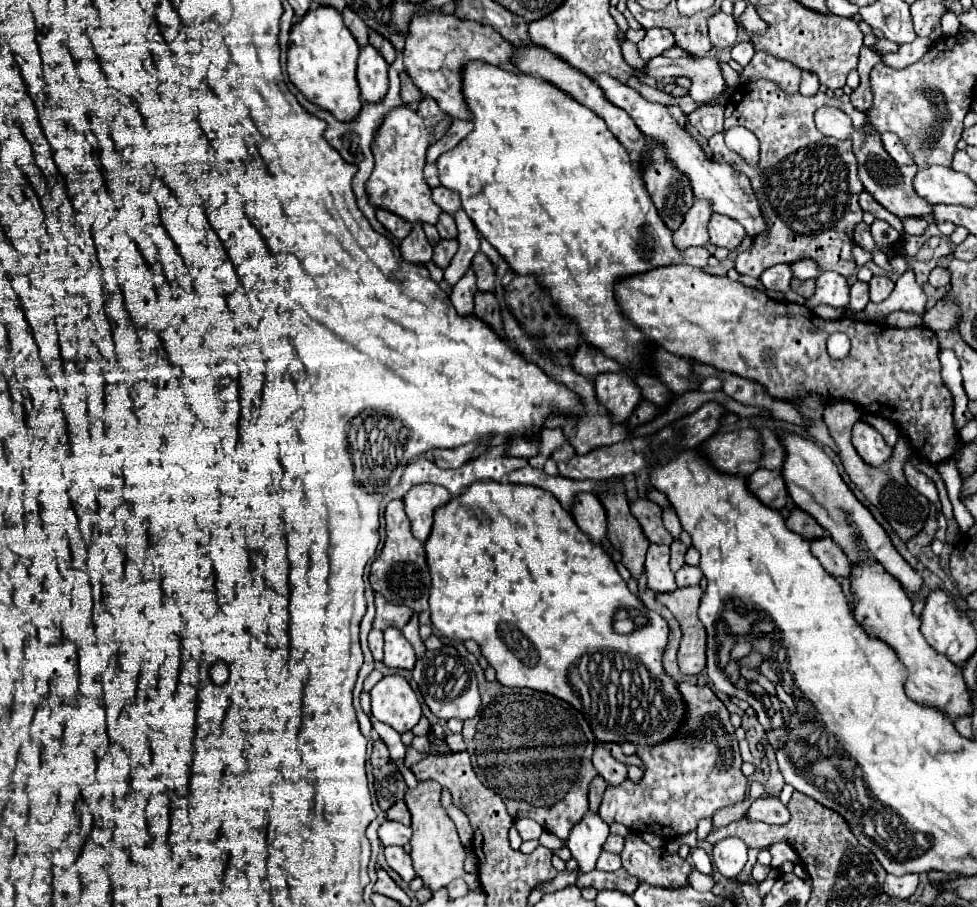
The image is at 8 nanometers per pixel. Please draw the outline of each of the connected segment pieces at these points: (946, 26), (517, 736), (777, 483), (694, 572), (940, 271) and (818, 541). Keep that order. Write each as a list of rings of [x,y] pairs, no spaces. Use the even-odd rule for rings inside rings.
[[[948,12],[942,18],[942,32],[944,34],[958,34],[958,26],[960,26],[960,22],[958,22],[958,18],[956,18],[954,12]]]
[[[478,668],[478,688],[482,710],[474,718],[466,720],[462,730],[476,776],[484,786],[498,792],[514,820],[532,818],[560,840],[566,840],[572,826],[588,810],[588,784],[596,776],[596,768],[592,764],[596,738],[590,724],[576,708],[552,694],[528,688],[504,688],[498,680],[488,682],[482,668]]]
[[[758,468],[754,474],[748,476],[746,484],[748,484],[748,490],[758,500],[762,500],[762,504],[766,504],[768,508],[780,510],[786,506],[786,484],[780,472]]]
[[[684,564],[678,572],[676,572],[676,584],[678,586],[698,586],[698,582],[702,580],[702,570],[698,566],[688,566]]]
[[[936,266],[932,272],[930,272],[930,280],[928,280],[934,288],[942,288],[942,286],[948,286],[950,284],[950,272],[946,268],[940,268]]]
[[[830,536],[812,538],[810,550],[832,576],[842,576],[842,578],[850,576],[850,564],[846,560],[846,554],[838,548],[838,544]]]

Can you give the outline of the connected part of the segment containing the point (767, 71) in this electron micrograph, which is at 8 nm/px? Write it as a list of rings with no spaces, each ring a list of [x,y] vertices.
[[[756,52],[750,64],[744,66],[744,70],[740,72],[738,80],[740,84],[742,82],[746,84],[758,78],[764,78],[764,80],[772,80],[782,92],[794,94],[799,90],[800,76],[802,76],[802,70],[796,68],[796,64],[788,60],[780,60],[768,52]]]

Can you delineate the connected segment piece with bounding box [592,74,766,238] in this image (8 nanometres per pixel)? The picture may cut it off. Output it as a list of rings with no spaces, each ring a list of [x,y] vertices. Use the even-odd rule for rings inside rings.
[[[598,74],[598,76],[592,76],[596,80],[596,84],[600,84],[600,88],[604,90],[606,98],[626,110],[630,114],[630,118],[636,122],[636,126],[650,138],[662,142],[666,148],[668,148],[668,158],[674,162],[674,166],[684,172],[690,182],[692,182],[692,190],[694,190],[694,196],[698,200],[708,200],[712,204],[712,210],[718,212],[718,214],[726,214],[734,220],[738,220],[750,238],[754,238],[756,234],[764,232],[766,226],[764,226],[764,220],[762,220],[762,214],[760,214],[760,208],[758,208],[758,200],[752,192],[752,186],[750,186],[750,180],[748,176],[740,174],[738,170],[734,170],[732,166],[728,164],[722,164],[722,162],[712,162],[706,152],[700,148],[700,144],[688,134],[686,128],[678,126],[672,116],[668,114],[666,106],[662,104],[654,104],[654,102],[648,102],[640,96],[638,90],[626,86],[626,84],[620,84],[618,80],[614,80],[612,76],[608,74]]]

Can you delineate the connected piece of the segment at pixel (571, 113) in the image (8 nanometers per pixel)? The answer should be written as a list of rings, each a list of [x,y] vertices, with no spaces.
[[[470,60],[468,64],[464,64],[462,68],[462,94],[466,100],[466,106],[472,114],[472,124],[474,130],[460,142],[456,144],[452,150],[444,152],[438,160],[438,174],[440,174],[440,184],[456,190],[462,198],[462,208],[464,212],[472,218],[474,226],[480,230],[480,234],[504,256],[504,260],[510,264],[510,268],[516,274],[538,274],[540,284],[544,284],[552,296],[552,300],[558,304],[560,312],[566,316],[574,316],[582,336],[588,344],[600,348],[606,356],[614,358],[614,360],[622,360],[628,366],[634,366],[634,360],[640,362],[648,352],[648,344],[652,344],[650,338],[646,338],[636,326],[632,326],[628,320],[624,320],[624,316],[620,314],[620,308],[614,300],[614,282],[618,278],[630,276],[630,274],[640,274],[658,266],[666,266],[666,264],[690,264],[696,268],[706,268],[708,266],[708,258],[710,252],[704,246],[698,246],[696,250],[686,250],[684,254],[678,252],[672,244],[672,230],[662,222],[662,218],[656,212],[656,206],[652,204],[652,198],[648,196],[648,190],[644,188],[644,206],[642,206],[642,198],[640,196],[640,186],[642,186],[642,176],[638,170],[634,170],[632,162],[628,160],[628,152],[624,152],[624,146],[620,144],[620,140],[616,140],[616,136],[612,136],[612,132],[608,132],[608,126],[604,124],[604,120],[600,120],[600,116],[592,114],[588,108],[584,108],[580,102],[574,102],[572,98],[566,96],[566,92],[560,92],[560,88],[554,88],[554,84],[548,84],[546,80],[538,80],[534,76],[528,76],[528,72],[508,72],[504,68],[496,68],[488,62],[482,60]]]

